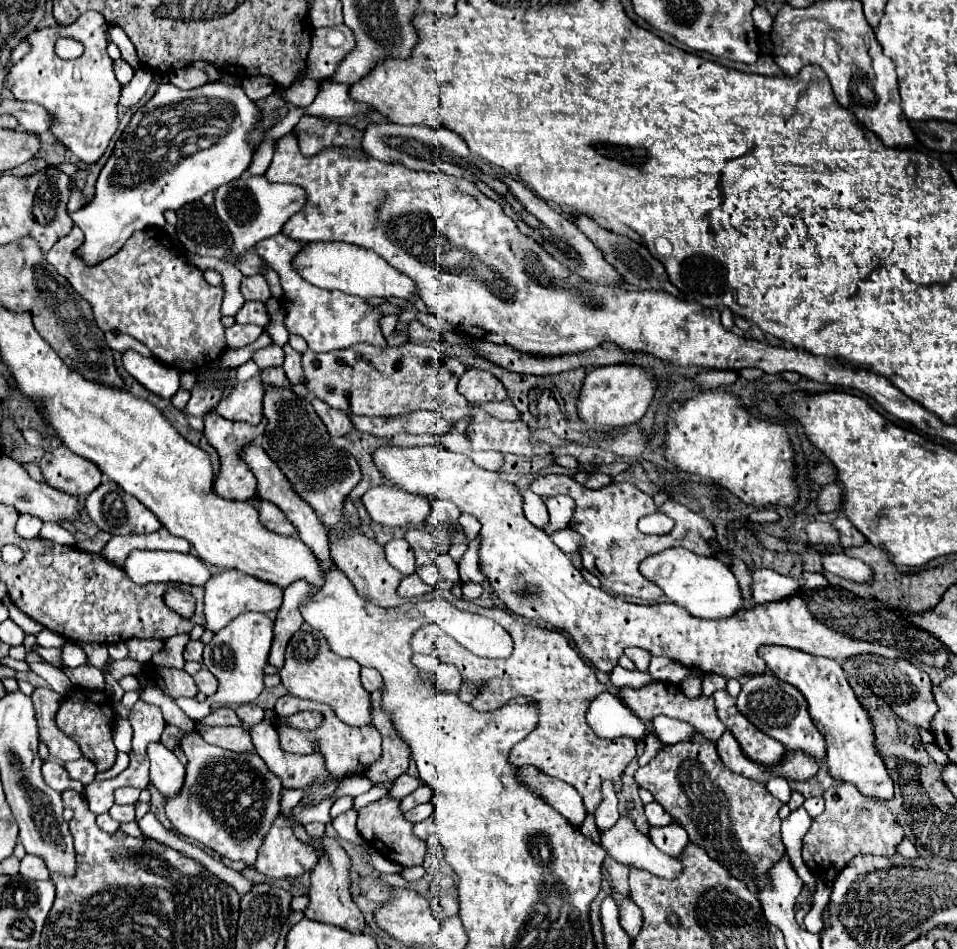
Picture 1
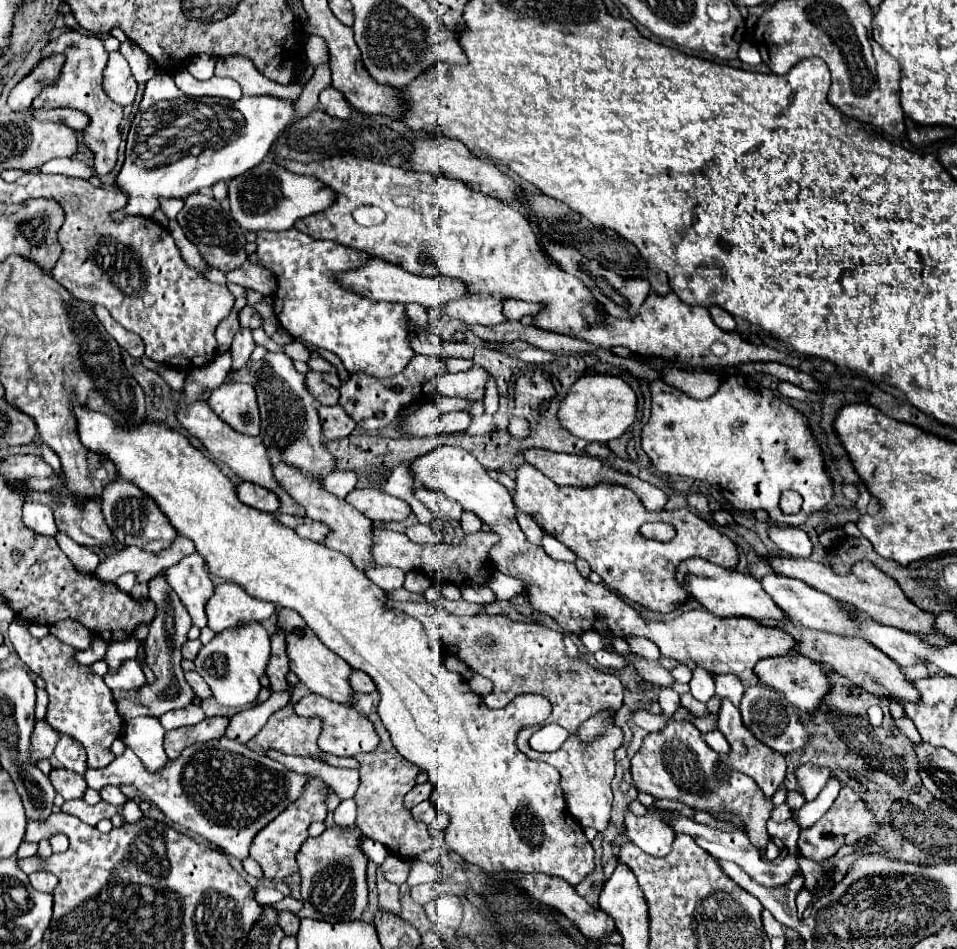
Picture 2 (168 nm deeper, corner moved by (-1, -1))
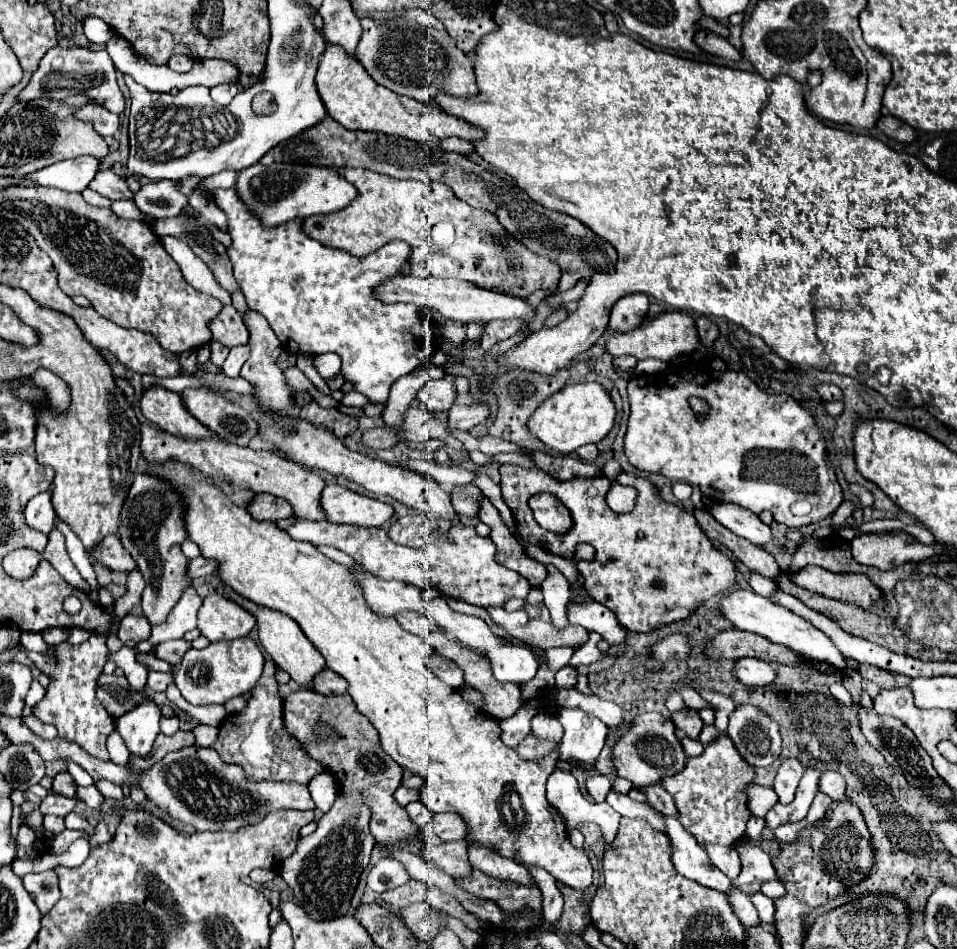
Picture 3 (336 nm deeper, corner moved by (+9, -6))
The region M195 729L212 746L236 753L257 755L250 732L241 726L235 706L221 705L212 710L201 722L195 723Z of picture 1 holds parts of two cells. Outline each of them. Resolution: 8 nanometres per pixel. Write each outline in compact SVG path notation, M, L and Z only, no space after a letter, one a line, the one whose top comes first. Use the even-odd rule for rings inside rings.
M221 705L216 710L212 710L200 723L218 727L241 725L240 718L235 712L235 706L231 705Z
M195 723L197 733L212 746L218 746L242 754L257 755L256 747L252 743L250 732L241 725L208 726Z

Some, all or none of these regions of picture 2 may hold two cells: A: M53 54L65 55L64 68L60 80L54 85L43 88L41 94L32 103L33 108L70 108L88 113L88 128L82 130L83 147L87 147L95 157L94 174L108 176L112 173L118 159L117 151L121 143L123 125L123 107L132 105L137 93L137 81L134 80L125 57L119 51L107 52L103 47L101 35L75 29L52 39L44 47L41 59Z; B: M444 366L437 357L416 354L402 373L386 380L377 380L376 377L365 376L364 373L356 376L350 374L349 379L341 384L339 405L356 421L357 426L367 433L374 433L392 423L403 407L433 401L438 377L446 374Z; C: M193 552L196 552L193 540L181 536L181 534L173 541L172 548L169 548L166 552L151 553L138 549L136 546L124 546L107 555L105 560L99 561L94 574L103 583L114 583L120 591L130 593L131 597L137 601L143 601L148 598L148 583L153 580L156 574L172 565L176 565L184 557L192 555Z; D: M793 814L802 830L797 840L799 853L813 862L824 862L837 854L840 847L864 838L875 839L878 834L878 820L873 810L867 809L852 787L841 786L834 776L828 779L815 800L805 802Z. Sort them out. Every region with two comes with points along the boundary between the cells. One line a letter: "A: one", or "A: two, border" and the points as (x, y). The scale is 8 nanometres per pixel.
A: two, border (108, 52), (101, 74), (101, 88), (114, 102), (122, 107)
B: one
C: two, border (114, 583), (124, 572), (130, 571), (135, 577), (135, 582), (130, 592)
D: two, border (842, 786), (839, 789), (839, 794), (828, 809), (816, 821), (802, 830)

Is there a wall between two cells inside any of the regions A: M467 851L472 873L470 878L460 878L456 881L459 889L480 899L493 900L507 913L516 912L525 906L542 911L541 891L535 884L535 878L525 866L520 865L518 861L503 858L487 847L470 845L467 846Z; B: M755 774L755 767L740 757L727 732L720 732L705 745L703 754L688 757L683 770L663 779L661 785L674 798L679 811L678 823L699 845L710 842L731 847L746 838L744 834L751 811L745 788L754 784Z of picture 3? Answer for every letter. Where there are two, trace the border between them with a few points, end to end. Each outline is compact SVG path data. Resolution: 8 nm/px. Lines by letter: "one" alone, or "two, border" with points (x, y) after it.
A: two, border (472, 870), (477, 869), (502, 881), (527, 885), (534, 884)
B: one

